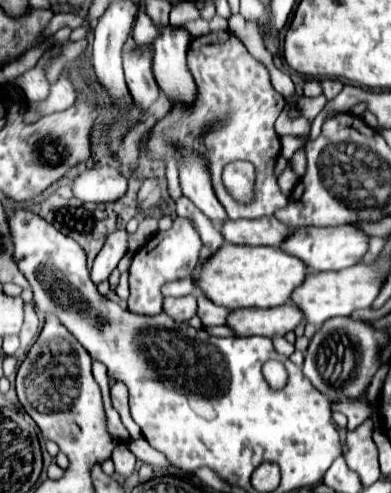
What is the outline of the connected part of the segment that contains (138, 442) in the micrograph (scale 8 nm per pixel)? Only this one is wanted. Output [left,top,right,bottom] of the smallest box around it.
[127,437,169,467]

